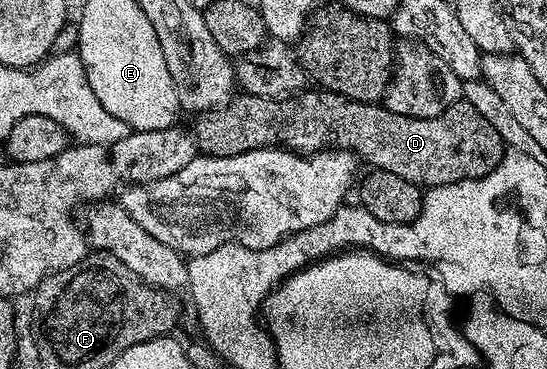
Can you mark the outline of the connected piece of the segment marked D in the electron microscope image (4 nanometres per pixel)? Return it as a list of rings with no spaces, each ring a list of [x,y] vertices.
[[[306,88],[282,99],[241,92],[230,98],[229,103],[221,109],[206,110],[192,120],[191,133],[197,142],[198,151],[210,158],[239,156],[248,150],[276,146],[306,156],[312,156],[319,150],[348,150],[350,154],[356,154],[364,165],[366,162],[366,167],[395,172],[395,176],[403,176],[403,180],[411,180],[411,184],[422,188],[455,184],[468,178],[482,178],[501,163],[501,157],[507,152],[499,132],[495,132],[489,121],[464,100],[451,104],[451,108],[439,112],[439,116],[416,118],[399,116],[399,112],[391,112],[384,104],[351,100],[342,94],[320,88]]]

